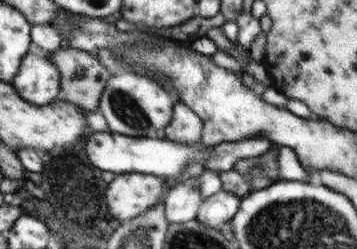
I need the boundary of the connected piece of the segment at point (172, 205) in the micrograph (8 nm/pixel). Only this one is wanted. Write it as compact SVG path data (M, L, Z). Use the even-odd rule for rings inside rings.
M199 176L178 182L177 186L166 193L166 219L171 224L196 218L203 200Z

